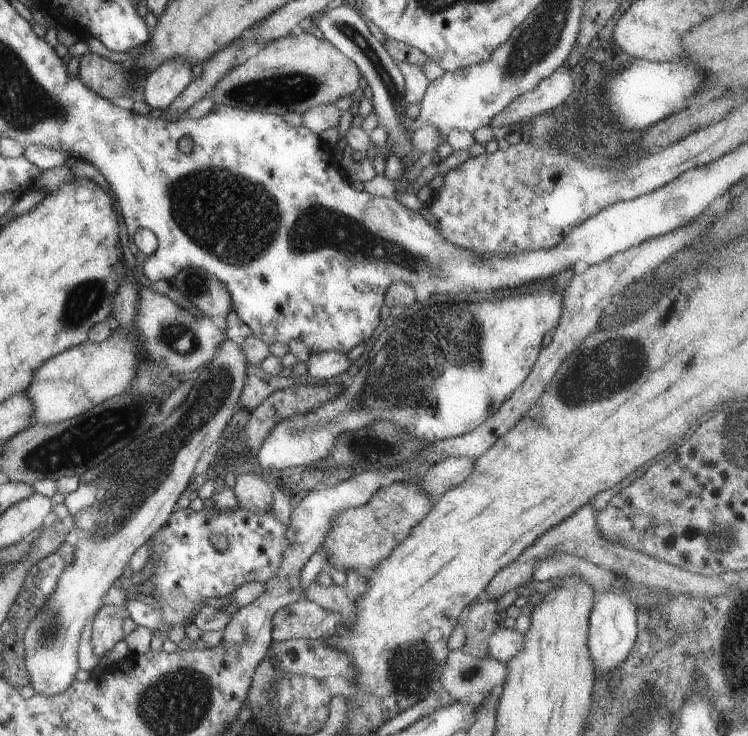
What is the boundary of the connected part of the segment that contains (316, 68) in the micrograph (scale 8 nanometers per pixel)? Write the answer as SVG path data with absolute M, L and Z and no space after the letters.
M302 27L245 55L241 63L215 84L209 97L213 104L226 104L244 111L301 115L314 106L354 93L358 89L359 76L360 70L352 60L328 40L318 39Z

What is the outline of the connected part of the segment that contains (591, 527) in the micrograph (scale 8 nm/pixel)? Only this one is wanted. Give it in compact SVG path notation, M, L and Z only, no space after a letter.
M586 502L582 507L579 507L579 510L571 513L566 519L540 534L534 540L534 543L523 549L522 553L513 562L510 562L497 572L484 588L481 596L477 596L476 600L480 597L499 598L511 588L516 588L529 581L532 578L536 563L556 553L576 556L605 568L614 575L626 577L631 583L647 585L648 587L661 587L669 593L675 592L675 594L691 594L691 596L697 596L697 598L710 598L710 596L723 594L727 590L727 584L717 580L714 576L713 584L711 584L710 576L687 572L685 569L639 554L639 552L622 547L620 544L606 541L600 536L594 518L595 510L589 502Z

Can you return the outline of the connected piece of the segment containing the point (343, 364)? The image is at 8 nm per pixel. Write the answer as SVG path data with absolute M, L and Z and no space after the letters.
M321 351L320 353L311 353L305 362L305 377L313 381L324 381L331 376L341 374L349 368L351 364L346 353L339 351Z

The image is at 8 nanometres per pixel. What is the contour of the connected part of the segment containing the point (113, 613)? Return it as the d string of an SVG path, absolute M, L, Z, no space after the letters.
M128 598L123 604L117 606L101 605L94 614L90 630L90 643L93 654L98 659L107 654L113 648L113 644L123 640L125 634L122 631L122 622L128 616L127 601Z

